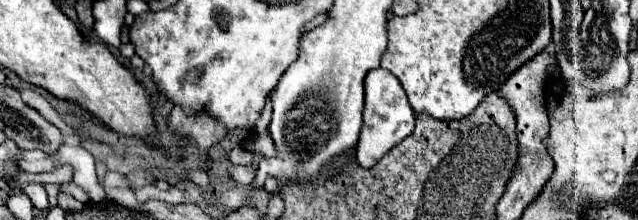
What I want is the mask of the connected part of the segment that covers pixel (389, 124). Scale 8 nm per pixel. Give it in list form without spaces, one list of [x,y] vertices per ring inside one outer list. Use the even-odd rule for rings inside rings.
[[[384,68],[370,70],[364,80],[366,88],[366,106],[364,106],[364,124],[362,134],[356,146],[356,160],[362,168],[372,168],[396,142],[404,140],[414,130],[414,112],[406,100],[406,94],[392,72]]]

